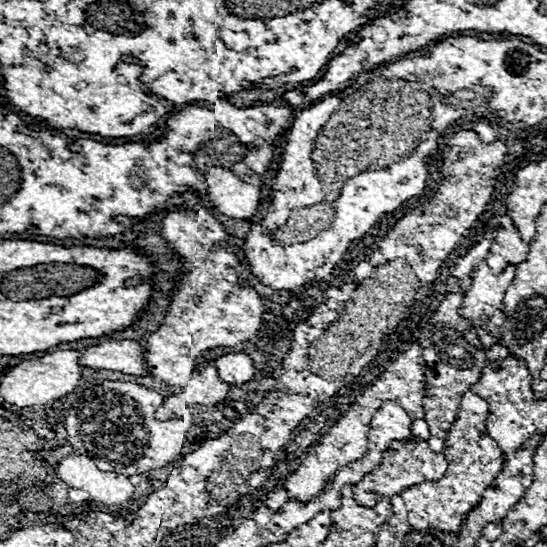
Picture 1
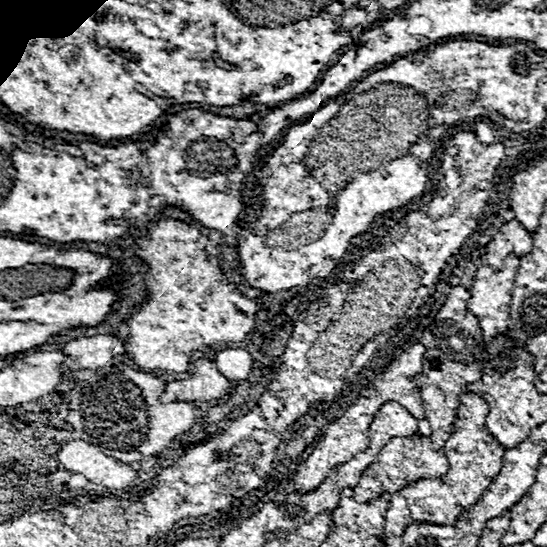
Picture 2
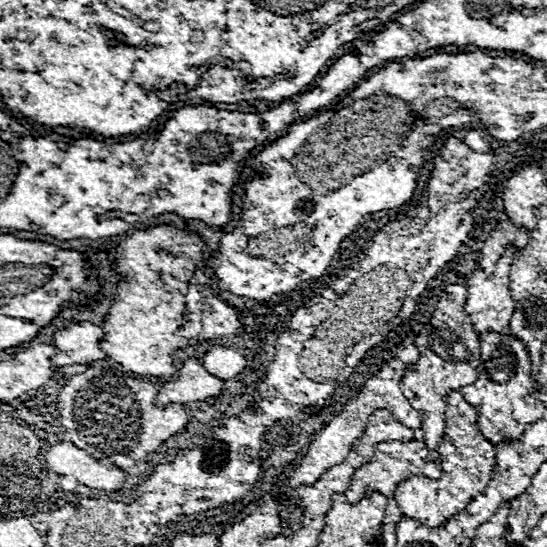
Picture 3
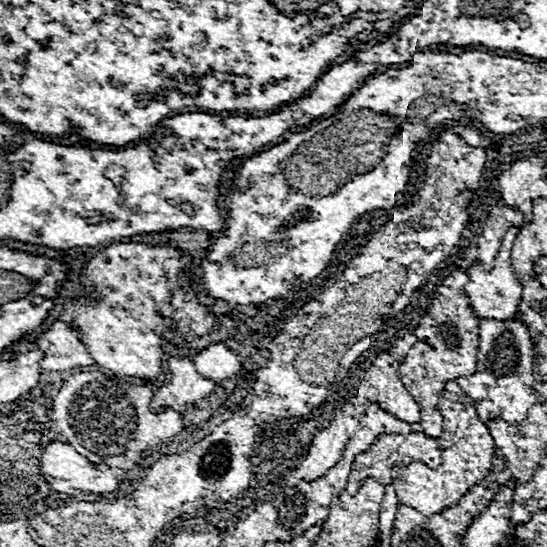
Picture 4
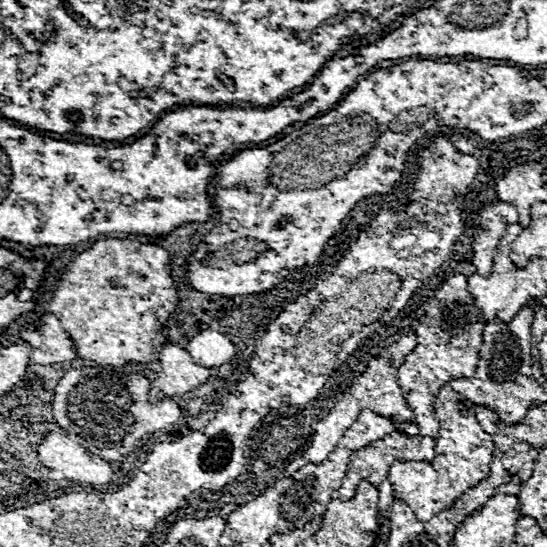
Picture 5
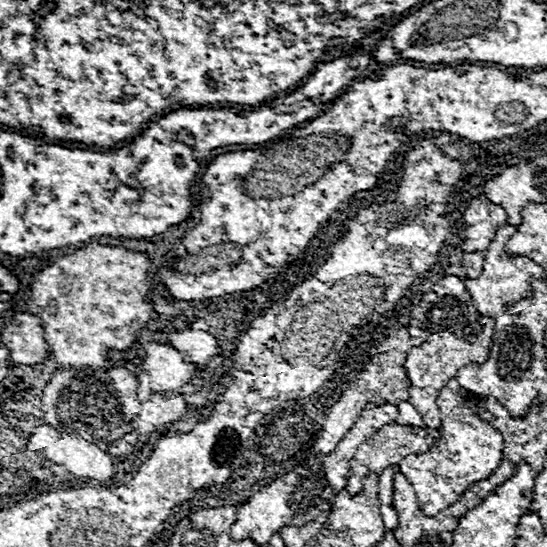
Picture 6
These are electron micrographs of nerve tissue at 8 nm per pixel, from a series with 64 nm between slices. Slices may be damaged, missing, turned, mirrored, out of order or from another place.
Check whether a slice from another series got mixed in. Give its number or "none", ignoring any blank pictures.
none

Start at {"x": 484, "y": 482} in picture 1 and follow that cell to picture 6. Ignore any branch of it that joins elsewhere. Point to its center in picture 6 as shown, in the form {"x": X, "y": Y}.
{"x": 468, "y": 450}

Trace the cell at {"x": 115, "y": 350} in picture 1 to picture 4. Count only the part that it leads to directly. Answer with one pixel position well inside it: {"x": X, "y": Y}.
{"x": 62, "y": 351}

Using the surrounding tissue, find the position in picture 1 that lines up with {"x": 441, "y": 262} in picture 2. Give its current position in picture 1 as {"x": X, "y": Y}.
{"x": 437, "y": 261}

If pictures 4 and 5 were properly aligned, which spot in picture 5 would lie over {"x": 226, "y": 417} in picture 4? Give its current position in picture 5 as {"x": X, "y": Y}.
{"x": 227, "y": 411}

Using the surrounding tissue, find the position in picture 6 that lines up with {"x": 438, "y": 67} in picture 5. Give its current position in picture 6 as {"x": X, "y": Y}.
{"x": 430, "y": 69}

